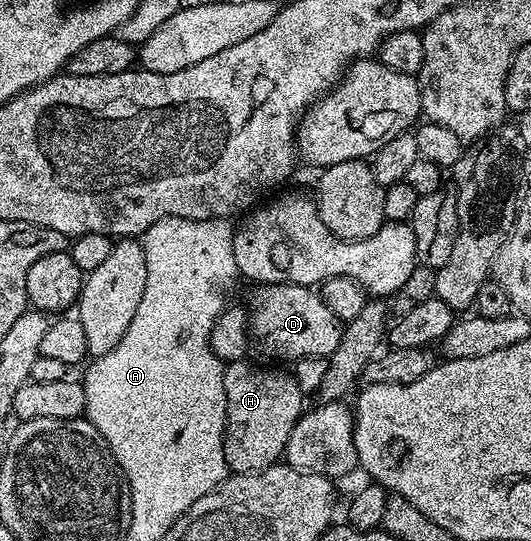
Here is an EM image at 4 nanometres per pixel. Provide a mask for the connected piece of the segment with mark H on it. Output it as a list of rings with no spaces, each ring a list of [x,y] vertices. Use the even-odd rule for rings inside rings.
[[[244,359],[230,361],[225,367],[223,384],[227,394],[227,418],[224,460],[226,469],[234,475],[261,472],[278,463],[284,455],[287,438],[305,408],[305,394],[299,390],[293,374],[286,369],[267,366]]]

